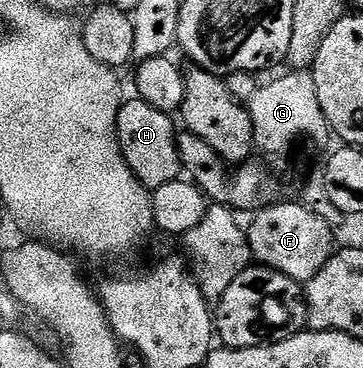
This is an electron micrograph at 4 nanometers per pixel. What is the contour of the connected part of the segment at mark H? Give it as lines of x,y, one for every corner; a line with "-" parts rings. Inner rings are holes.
137,96
123,101
118,113
118,139
122,141
122,154
134,170
143,186
157,188
172,180
183,177
183,153
180,149
179,131
174,131
174,122
165,110
158,110
152,104

